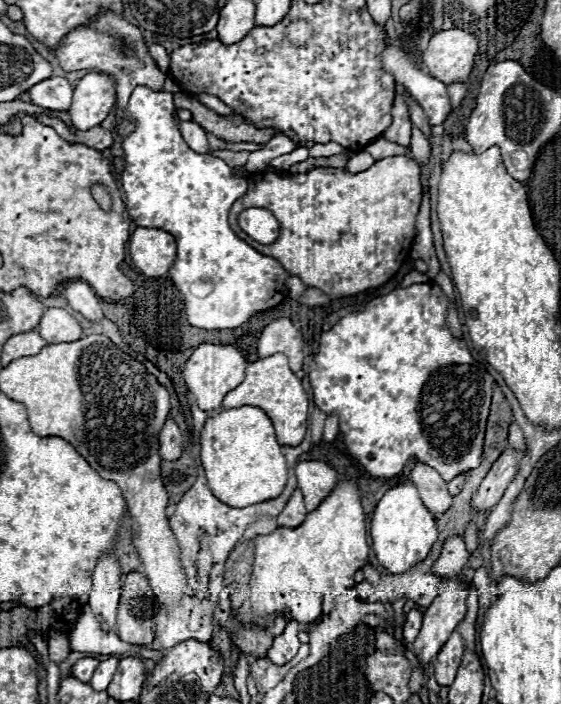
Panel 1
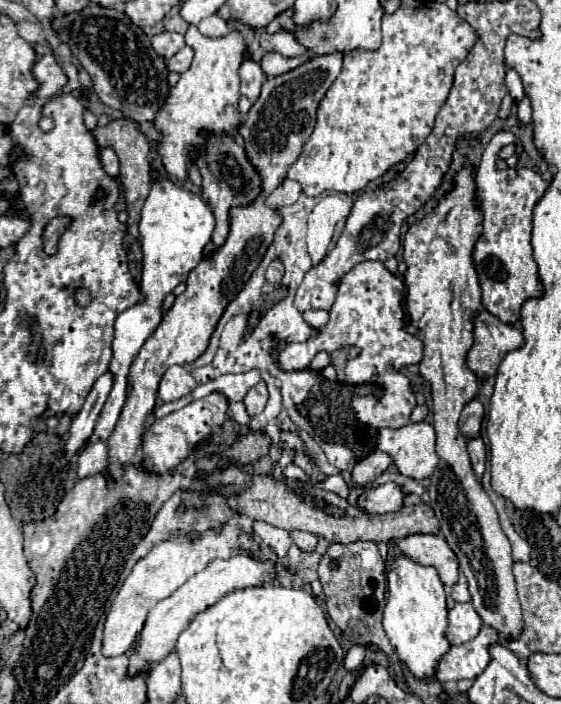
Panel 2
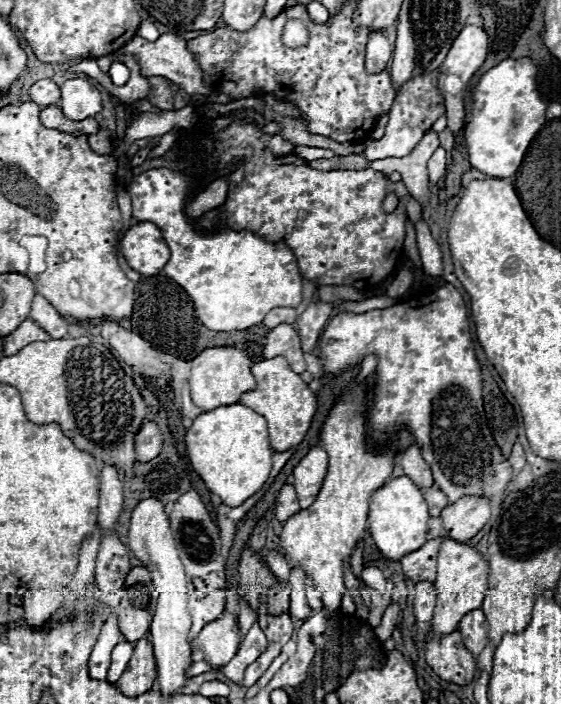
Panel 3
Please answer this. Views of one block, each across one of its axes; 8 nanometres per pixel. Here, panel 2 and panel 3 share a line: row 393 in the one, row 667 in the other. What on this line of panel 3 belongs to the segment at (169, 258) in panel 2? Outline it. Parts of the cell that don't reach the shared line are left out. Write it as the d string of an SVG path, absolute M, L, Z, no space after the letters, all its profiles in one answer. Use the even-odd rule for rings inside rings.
M122 640L114 646L112 650L112 666L108 670L108 682L118 682L118 678L122 676L122 672L126 670L128 662L130 662L130 656L132 656L132 644Z

